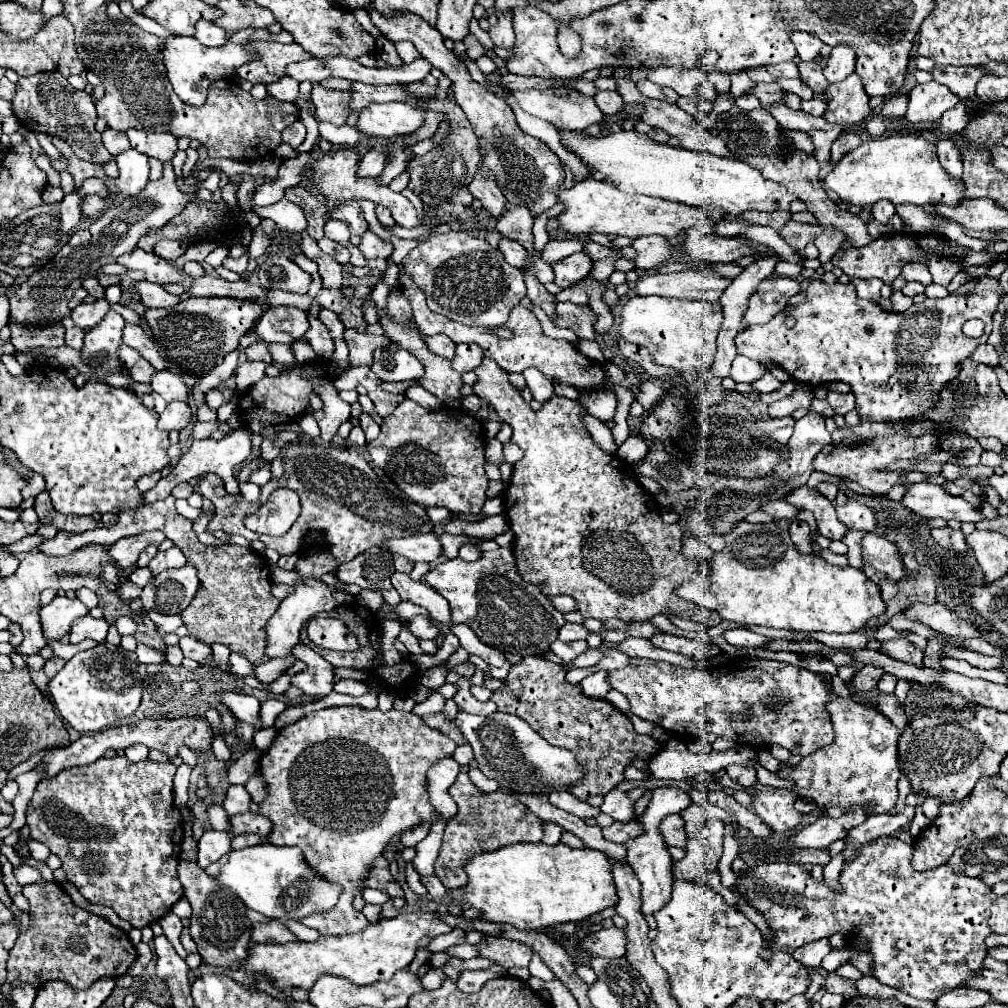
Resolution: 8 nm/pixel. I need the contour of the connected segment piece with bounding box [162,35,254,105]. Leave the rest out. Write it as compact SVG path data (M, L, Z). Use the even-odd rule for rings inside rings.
M166 37L162 39L162 59L168 71L168 79L176 91L176 95L188 105L202 105L206 101L208 87L224 77L234 77L234 69L238 65L248 63L254 53L248 47L240 47L228 41L224 47L206 47L198 43L194 37Z

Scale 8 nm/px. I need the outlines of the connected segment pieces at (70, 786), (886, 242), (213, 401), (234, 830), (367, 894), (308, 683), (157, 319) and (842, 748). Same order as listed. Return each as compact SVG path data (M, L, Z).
M124 755L112 759L102 757L84 767L60 771L54 779L38 783L34 797L26 811L32 839L50 847L62 859L62 869L68 881L90 901L112 907L118 917L126 919L132 927L142 929L162 915L170 913L172 905L182 897L182 885L176 875L176 865L182 851L182 815L174 805L174 763L138 761L132 763Z
M890 233L890 235L882 235L880 239L874 239L872 243L868 243L868 247L860 247L860 249L854 247L854 249L838 251L832 257L832 263L840 267L848 277L862 277L862 279L878 277L886 285L890 285L900 275L902 267L908 261L920 261L930 269L934 283L948 287L952 277L964 267L962 257L966 257L968 253L970 253L968 247L958 245L956 241L950 241L946 237L938 237L930 233L924 233L924 235L922 233Z
M214 388L206 393L206 401L210 408L217 410L222 404L230 402L232 394L233 391Z
M242 813L230 817L230 833L232 835L242 835L242 833L258 833L266 837L270 833L272 823L260 815L260 813Z
M368 887L362 891L362 897L366 903L374 903L374 905L382 905L386 899L390 899L386 893L376 891L376 889L368 889Z
M298 643L298 647L292 649L292 655L300 661L306 663L306 671L298 673L292 679L292 685L296 685L298 689L302 689L306 695L312 697L326 697L332 691L332 683L330 677L334 677L332 673L332 665L328 661L324 661L316 651L312 651L310 647Z
M210 297L210 299L186 299L176 307L146 309L144 321L148 323L156 347L164 351L168 369L178 375L200 379L208 375L222 359L234 351L240 337L254 329L262 317L262 307L256 301L240 301L232 297Z
M822 675L826 685L830 687L830 703L828 713L834 725L834 741L828 747L818 749L816 753L804 757L796 767L782 763L778 769L778 777L794 783L794 793L800 799L812 799L820 809L840 807L848 811L852 807L870 807L868 815L888 813L898 801L898 751L896 741L900 729L880 713L876 707L868 707L856 703L852 699L844 699L832 691L832 677Z

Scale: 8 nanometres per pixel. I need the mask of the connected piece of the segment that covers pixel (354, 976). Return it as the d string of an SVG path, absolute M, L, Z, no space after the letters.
M434 911L400 913L394 919L380 919L376 923L370 923L364 931L356 935L342 935L342 937L330 935L330 937L318 939L316 943L304 943L304 941L292 941L284 945L260 943L248 951L248 959L244 961L244 967L234 973L226 967L212 967L212 965L202 963L192 975L200 977L204 973L226 973L238 983L246 987L254 987L252 971L258 971L258 973L266 973L274 981L274 985L282 991L288 991L292 987L310 989L320 975L348 977L356 985L368 985L374 981L390 979L398 969L406 969L416 955L420 939L424 937L434 939L436 935L450 933L450 931L452 927L448 927L440 919L440 915Z

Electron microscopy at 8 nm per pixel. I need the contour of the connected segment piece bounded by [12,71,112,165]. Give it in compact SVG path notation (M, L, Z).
M48 71L32 77L20 77L16 83L16 97L12 105L14 105L14 115L26 129L44 131L48 135L64 139L80 159L96 165L102 165L112 159L112 155L102 147L100 135L94 131L98 119L94 109L94 99L86 91L74 89L64 75Z

